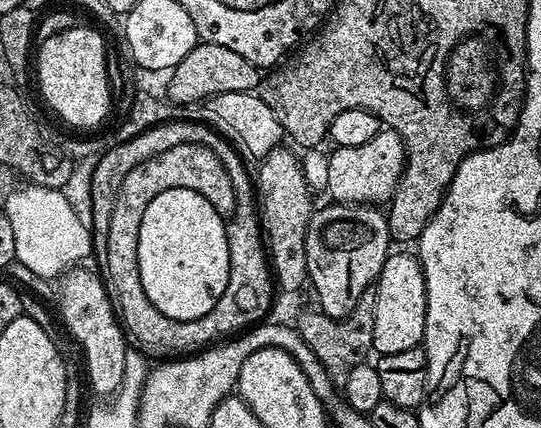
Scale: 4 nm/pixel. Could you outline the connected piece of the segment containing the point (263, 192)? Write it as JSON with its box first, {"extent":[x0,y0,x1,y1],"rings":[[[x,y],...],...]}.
{"extent":[255,145,315,291],"rings":[[[279,145],[260,160],[255,173],[255,206],[260,219],[261,237],[276,286],[285,291],[297,291],[306,286],[307,273],[307,225],[315,210],[314,196],[304,180],[301,160]]]}

